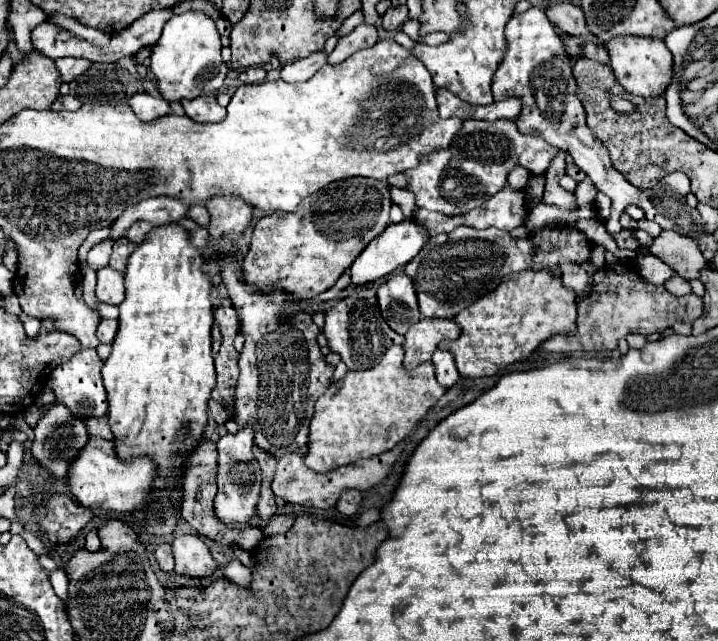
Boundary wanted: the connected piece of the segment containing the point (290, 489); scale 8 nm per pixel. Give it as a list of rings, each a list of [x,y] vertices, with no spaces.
[[[397,444],[395,450],[383,452],[379,456],[373,456],[369,460],[357,460],[355,464],[349,466],[339,466],[331,472],[325,474],[317,474],[313,470],[309,470],[303,464],[303,458],[299,454],[283,454],[281,458],[277,458],[277,468],[275,468],[275,476],[271,482],[271,490],[277,498],[291,502],[291,504],[301,504],[301,506],[315,506],[315,508],[331,508],[335,506],[339,494],[345,488],[357,488],[357,490],[367,490],[371,486],[375,486],[377,482],[385,480],[387,474],[391,472],[393,462],[397,460],[397,456],[401,454],[403,444]]]

